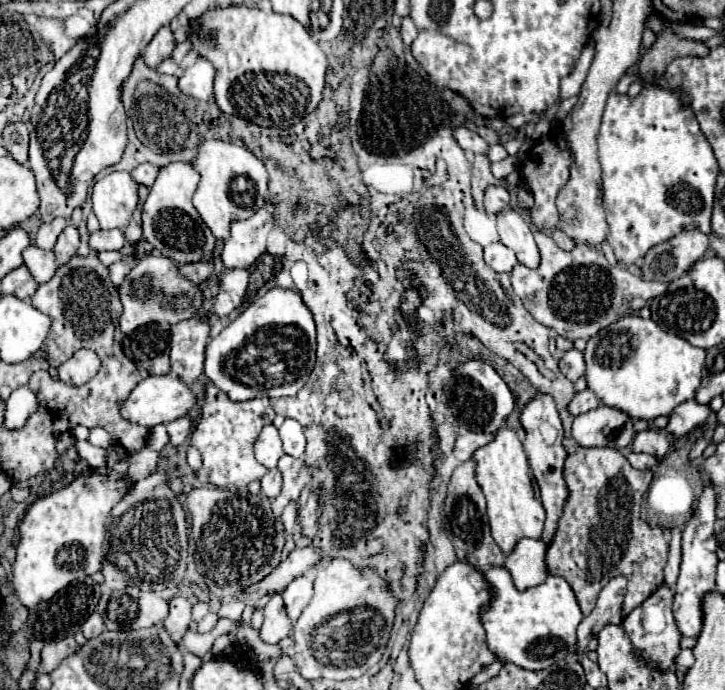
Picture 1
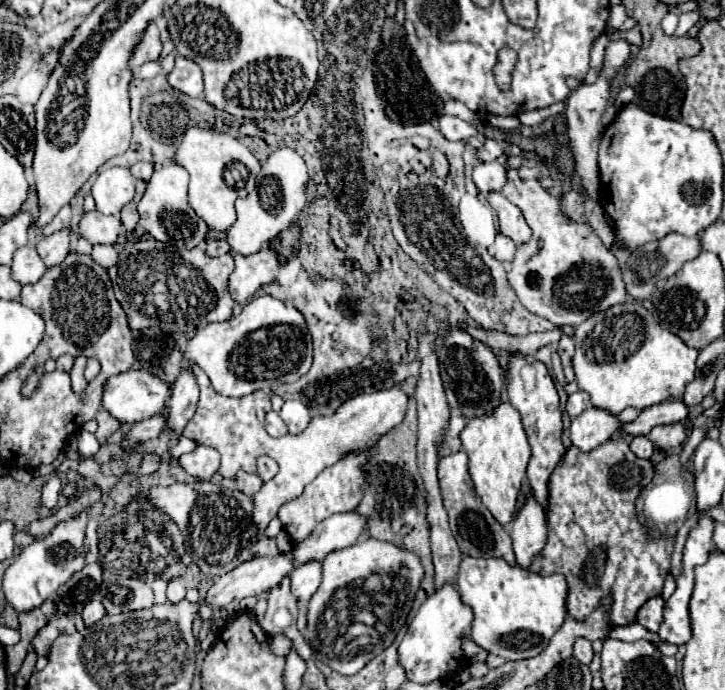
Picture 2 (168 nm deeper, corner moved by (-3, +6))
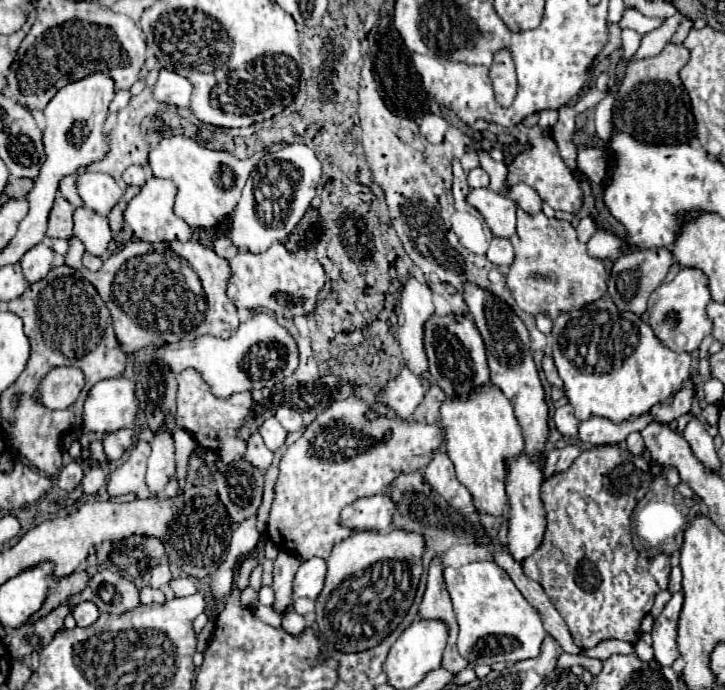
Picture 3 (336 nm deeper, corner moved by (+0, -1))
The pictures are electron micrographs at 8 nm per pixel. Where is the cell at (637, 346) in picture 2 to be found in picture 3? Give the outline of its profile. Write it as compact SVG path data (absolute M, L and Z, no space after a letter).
M602 298L576 312L560 314L554 320L552 336L556 338L556 346L552 352L554 364L558 368L560 378L564 380L564 392L574 406L574 416L578 420L602 416L612 422L622 422L630 416L646 414L652 406L670 400L680 388L680 384L690 376L690 354L674 352L668 346L662 346L662 342L658 342L658 338L654 336L650 324L646 324L630 310L618 310L610 298Z

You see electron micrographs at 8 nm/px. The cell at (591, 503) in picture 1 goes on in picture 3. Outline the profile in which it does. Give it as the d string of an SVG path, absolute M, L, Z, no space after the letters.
M594 446L584 450L574 464L562 472L544 480L542 502L546 508L546 534L542 546L522 562L524 574L538 582L556 610L568 624L572 638L582 648L594 648L598 642L616 638L636 644L640 636L640 622L652 610L654 596L668 588L670 558L658 554L650 558L644 568L638 566L638 552L630 540L630 514L636 506L636 492L640 486L640 472L626 458L618 446Z

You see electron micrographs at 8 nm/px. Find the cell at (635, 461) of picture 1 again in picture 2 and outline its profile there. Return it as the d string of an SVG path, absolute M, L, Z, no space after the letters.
M633 437L633 441L631 441L631 451L633 451L637 457L651 459L651 455L653 455L653 443L651 443L647 437Z

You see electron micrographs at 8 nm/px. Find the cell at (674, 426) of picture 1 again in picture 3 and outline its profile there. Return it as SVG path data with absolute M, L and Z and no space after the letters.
M642 414L634 422L624 420L620 424L614 424L608 418L590 418L586 422L580 422L578 440L582 440L586 446L620 444L628 438L628 434L642 432L650 422L654 422L652 414Z

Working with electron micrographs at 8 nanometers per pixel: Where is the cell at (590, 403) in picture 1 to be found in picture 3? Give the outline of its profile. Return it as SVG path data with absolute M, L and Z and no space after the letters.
M570 404L556 408L554 424L556 424L556 428L560 430L562 436L572 436L572 438L578 436L578 424L580 422L574 418L574 408Z

